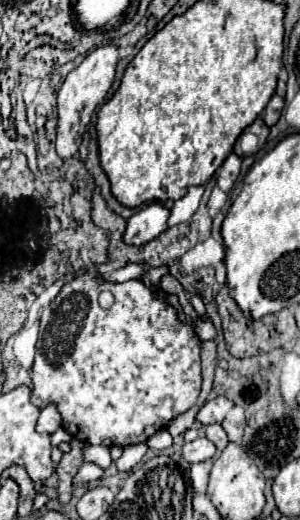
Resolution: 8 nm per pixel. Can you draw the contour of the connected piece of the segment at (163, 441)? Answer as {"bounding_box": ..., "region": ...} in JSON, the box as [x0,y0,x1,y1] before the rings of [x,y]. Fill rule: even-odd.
{"bounding_box":[146,429,172,449],"region":[[[160,429],[158,433],[154,433],[148,441],[146,441],[148,447],[152,449],[166,449],[172,445],[172,435],[168,433],[168,429]]]}

